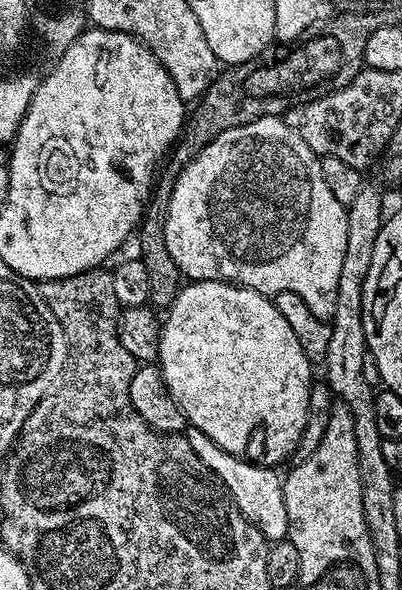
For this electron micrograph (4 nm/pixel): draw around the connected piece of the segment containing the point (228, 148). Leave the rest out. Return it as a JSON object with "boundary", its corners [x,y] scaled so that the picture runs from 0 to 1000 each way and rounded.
{"boundary":[[[667,195],[545,225],[450,288],[430,315],[425,347],[410,363],[410,414],[415,429],[425,429],[463,475],[545,473],[562,480],[587,480],[595,486],[622,486],[627,493],[672,503],[694,497],[734,497],[754,503],[764,524],[774,524],[784,537],[818,544],[833,531],[833,502],[843,498],[843,461],[853,458],[853,429],[863,429],[866,366],[861,346],[833,341],[833,327],[823,327],[823,320],[813,320],[813,307],[803,307],[796,268],[756,242],[744,225],[734,225],[709,210],[706,200]]]}

